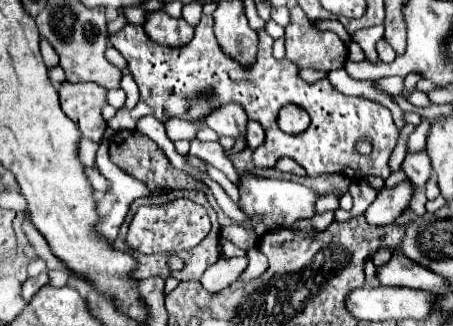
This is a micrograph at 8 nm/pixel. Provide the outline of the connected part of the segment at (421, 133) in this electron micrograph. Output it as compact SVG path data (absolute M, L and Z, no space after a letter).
M422 120L422 124L416 126L416 130L408 136L408 144L406 144L406 146L408 146L408 152L410 152L410 154L414 154L414 152L418 152L418 150L424 148L428 130L430 130L430 122L428 122L428 120Z

